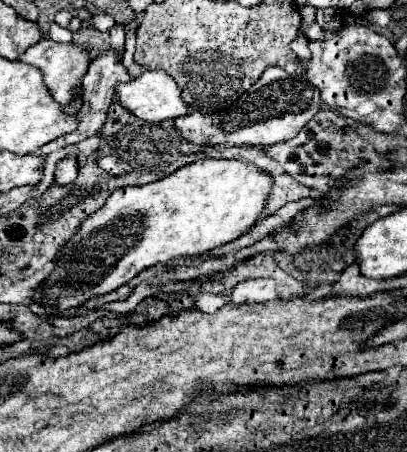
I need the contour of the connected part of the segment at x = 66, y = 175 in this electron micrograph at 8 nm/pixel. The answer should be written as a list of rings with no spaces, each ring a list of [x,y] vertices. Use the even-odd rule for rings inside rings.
[[[68,157],[64,161],[60,161],[56,165],[56,175],[54,175],[54,183],[56,185],[70,185],[78,175],[78,165],[76,165],[76,157]]]

